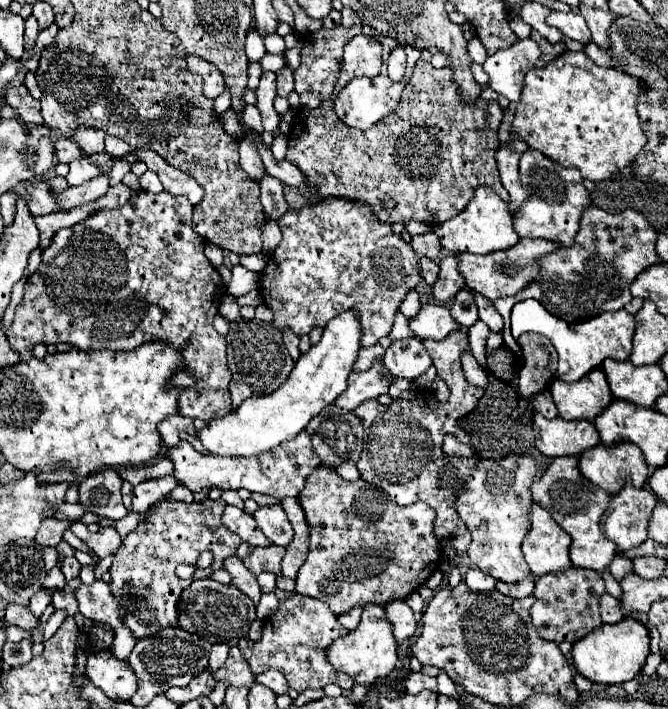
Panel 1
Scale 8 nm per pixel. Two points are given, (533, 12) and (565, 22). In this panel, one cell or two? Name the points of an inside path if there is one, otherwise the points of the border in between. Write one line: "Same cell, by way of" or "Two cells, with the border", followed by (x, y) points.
Two cells, with the border (551, 10), (550, 16), (547, 18), (547, 22), (552, 27), (557, 27), (557, 30), (560, 30), (561, 34), (564, 34), (565, 36)

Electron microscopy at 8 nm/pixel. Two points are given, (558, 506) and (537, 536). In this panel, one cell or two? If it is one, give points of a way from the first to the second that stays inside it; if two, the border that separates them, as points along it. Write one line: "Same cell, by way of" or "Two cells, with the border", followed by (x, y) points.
Two cells, with the border (533, 502), (544, 506), (546, 511), (552, 516), (552, 519), (570, 535), (571, 547), (569, 554), (573, 566)

